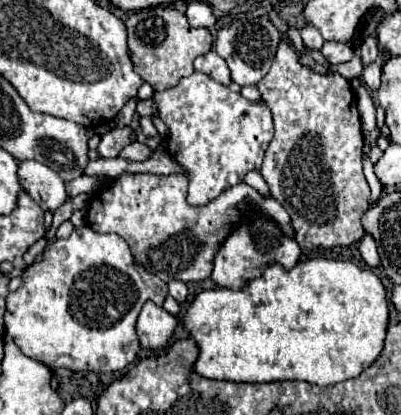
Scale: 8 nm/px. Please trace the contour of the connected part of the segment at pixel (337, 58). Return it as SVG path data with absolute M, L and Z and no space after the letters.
M324 42L322 54L324 54L324 58L326 58L332 66L350 62L350 60L354 58L352 48L350 48L348 44L342 44L342 42Z

